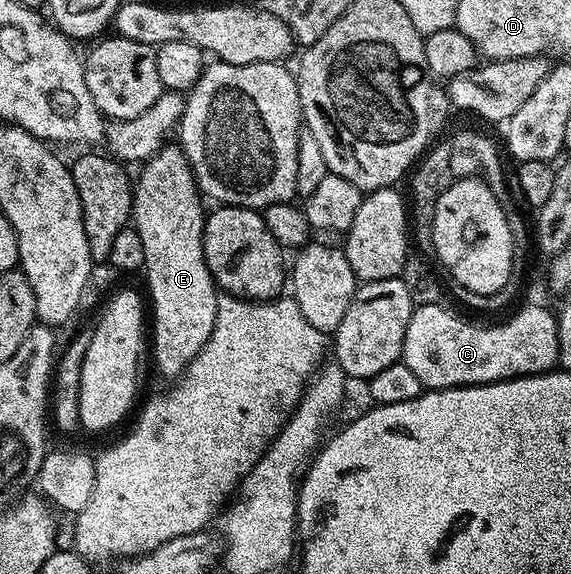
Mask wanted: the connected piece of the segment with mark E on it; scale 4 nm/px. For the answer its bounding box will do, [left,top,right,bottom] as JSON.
[132,145,220,380]

